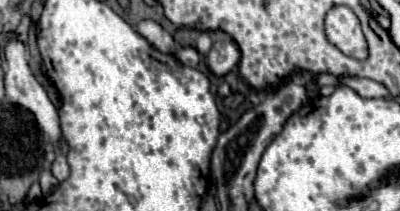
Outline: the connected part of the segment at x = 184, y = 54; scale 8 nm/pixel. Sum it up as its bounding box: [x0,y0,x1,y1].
[176,46,200,68]

